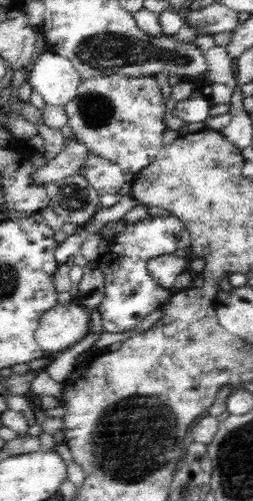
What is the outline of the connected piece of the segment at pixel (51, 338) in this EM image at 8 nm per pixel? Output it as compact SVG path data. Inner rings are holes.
M69 300L69 305L58 303L41 317L35 341L48 353L65 351L90 333L90 314L75 301Z

